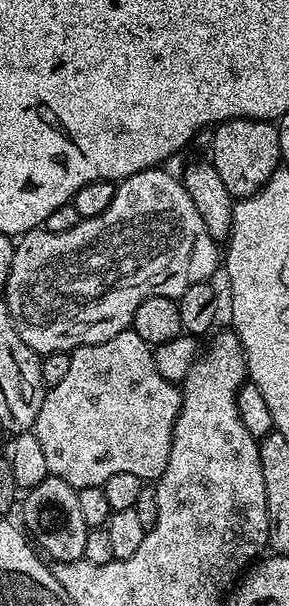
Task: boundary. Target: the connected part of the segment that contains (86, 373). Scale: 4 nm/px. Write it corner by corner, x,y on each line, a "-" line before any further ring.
128,330
109,338
109,342
81,346
71,353
65,378
46,389
33,431
37,442
41,442
50,475
69,482
77,490
89,486
101,488
113,474
137,474
145,482
155,482
169,462
173,426
182,401
182,391
172,381
161,378
155,369
152,345

